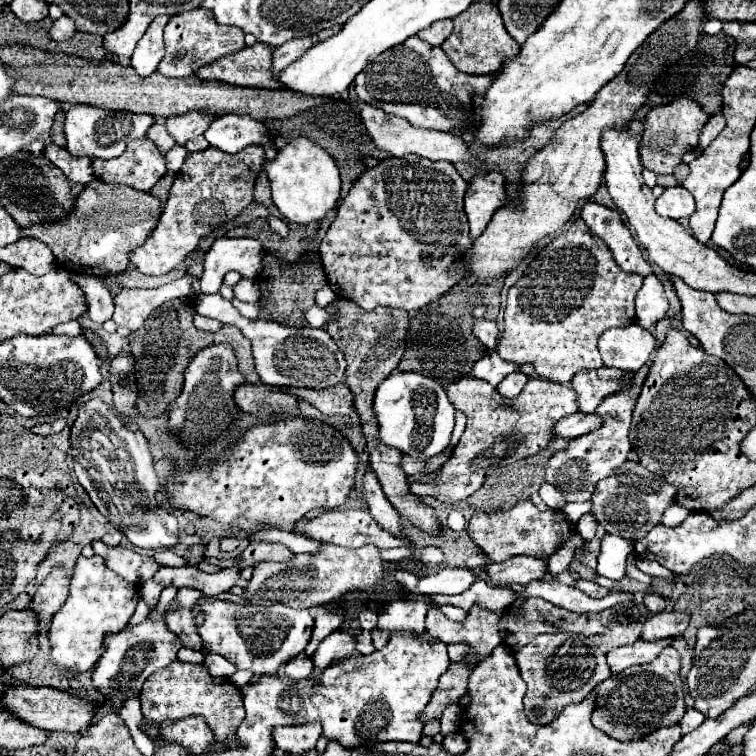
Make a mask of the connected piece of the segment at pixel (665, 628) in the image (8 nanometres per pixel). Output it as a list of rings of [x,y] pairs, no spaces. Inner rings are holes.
[[[658,612],[652,614],[648,618],[648,622],[644,622],[644,630],[642,630],[642,640],[646,642],[658,642],[664,638],[676,638],[680,636],[686,626],[688,626],[688,614],[684,612]]]

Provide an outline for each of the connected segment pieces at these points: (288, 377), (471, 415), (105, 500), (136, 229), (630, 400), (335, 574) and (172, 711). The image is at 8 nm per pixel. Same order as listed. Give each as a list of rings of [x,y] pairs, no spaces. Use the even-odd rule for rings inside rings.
[[[200,294],[196,298],[198,314],[214,318],[222,324],[236,326],[250,342],[254,352],[254,366],[264,384],[270,386],[298,386],[298,388],[328,388],[336,386],[344,378],[346,360],[338,350],[336,342],[330,338],[326,330],[316,328],[288,328],[278,322],[266,320],[248,320],[240,316],[240,312],[232,306],[232,302],[224,300],[220,294]]]
[[[462,378],[458,382],[452,382],[446,392],[450,402],[466,414],[466,430],[456,444],[450,460],[440,468],[438,478],[422,486],[410,486],[412,494],[434,496],[440,502],[464,500],[484,484],[486,476],[492,474],[494,468],[508,466],[516,460],[536,454],[538,450],[544,450],[554,438],[554,424],[560,418],[578,412],[574,390],[570,386],[548,382],[544,378],[530,378],[524,392],[512,400],[500,396],[494,386],[478,378]]]
[[[102,400],[80,406],[72,426],[72,458],[78,482],[88,492],[100,514],[122,532],[136,548],[170,550],[178,542],[178,520],[156,504],[160,480],[154,470],[148,440],[136,424],[124,424]]]
[[[94,180],[74,200],[72,216],[64,218],[64,222],[24,228],[22,236],[32,236],[48,244],[58,260],[58,266],[68,272],[106,276],[128,268],[132,250],[146,242],[148,234],[158,226],[160,216],[162,202],[156,196],[130,186],[104,184]]]
[[[632,372],[632,380],[634,382],[632,382],[632,386],[628,386],[628,390],[620,390],[620,394],[610,394],[608,398],[604,398],[604,402],[600,402],[600,406],[594,412],[594,414],[600,414],[600,418],[602,418],[600,428],[596,428],[594,432],[588,432],[580,438],[570,440],[568,448],[558,450],[546,462],[544,480],[550,482],[554,488],[558,488],[566,502],[590,500],[598,480],[612,474],[612,470],[622,466],[622,462],[626,460],[626,456],[630,452],[628,430],[630,430],[630,422],[632,422],[632,410],[636,406],[636,390],[640,388],[640,372]]]
[[[322,544],[314,554],[294,554],[288,562],[262,562],[254,568],[250,582],[246,584],[246,598],[252,604],[268,606],[268,602],[280,602],[284,606],[306,610],[312,606],[326,606],[342,598],[350,590],[370,590],[384,580],[384,560],[376,546],[364,546],[348,550],[332,544]]]
[[[172,662],[172,666],[158,670],[156,674],[152,674],[152,678],[148,678],[148,682],[144,682],[140,692],[140,702],[142,702],[144,720],[156,724],[166,720],[172,722],[190,716],[202,716],[214,734],[210,752],[224,752],[226,738],[234,736],[240,722],[244,720],[244,704],[240,688],[236,688],[228,678],[212,678],[208,670],[204,670],[204,664]]]

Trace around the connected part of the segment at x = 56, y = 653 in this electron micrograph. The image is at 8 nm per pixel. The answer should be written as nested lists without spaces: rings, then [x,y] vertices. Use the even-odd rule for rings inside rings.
[[[78,556],[74,574],[70,578],[70,594],[64,606],[52,618],[48,630],[50,660],[60,670],[72,670],[72,672],[90,670],[96,664],[98,656],[102,654],[106,634],[120,632],[128,624],[130,616],[136,610],[138,598],[140,598],[138,588],[126,582],[116,572],[112,572],[100,556],[92,558]]]

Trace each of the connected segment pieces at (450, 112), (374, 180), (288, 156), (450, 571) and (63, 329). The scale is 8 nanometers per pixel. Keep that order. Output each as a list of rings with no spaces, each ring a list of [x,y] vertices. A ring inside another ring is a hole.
[[[418,36],[408,38],[400,46],[386,50],[368,64],[354,80],[354,88],[360,100],[370,106],[380,106],[388,114],[408,118],[412,126],[442,132],[472,130],[478,124],[474,112],[474,96],[484,96],[486,88],[496,80],[496,74],[472,76],[454,68],[442,48],[436,48]]]
[[[420,156],[398,158],[398,164],[382,160],[364,170],[342,200],[336,220],[320,242],[324,272],[336,296],[348,298],[364,310],[374,310],[376,306],[418,310],[446,294],[456,284],[446,274],[448,266],[452,266],[452,262],[472,246],[464,214],[466,190],[468,182],[452,164],[432,162]]]
[[[298,138],[284,146],[276,154],[276,160],[266,162],[264,168],[268,170],[272,200],[280,214],[296,224],[312,224],[320,222],[328,212],[338,206],[340,200],[340,174],[338,166],[328,152],[320,146],[312,144],[306,138]]]
[[[442,568],[436,574],[420,578],[414,592],[420,594],[460,594],[470,588],[476,580],[474,572],[468,568]]]
[[[72,320],[68,324],[56,326],[54,330],[50,330],[50,334],[56,334],[56,336],[60,336],[60,334],[64,334],[64,336],[80,336],[82,334],[82,328],[80,328],[77,320]]]

